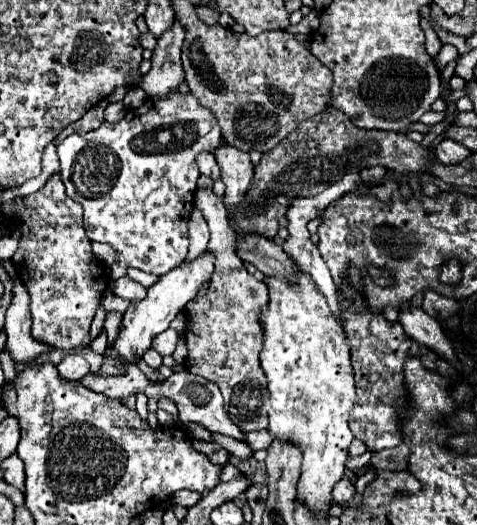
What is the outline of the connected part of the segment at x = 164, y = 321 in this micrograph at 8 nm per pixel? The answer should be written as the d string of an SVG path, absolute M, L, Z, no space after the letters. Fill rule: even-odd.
M204 253L200 255L196 261L192 263L182 263L178 269L172 269L170 273L162 275L160 281L156 285L152 285L148 289L148 297L142 301L132 301L130 307L124 313L118 337L114 339L114 357L104 355L104 363L100 365L100 371L96 375L100 377L118 377L126 373L126 365L128 363L136 363L136 359L140 359L150 347L152 347L152 339L162 333L166 327L170 327L172 319L186 307L186 303L190 299L196 297L200 285L212 277L214 271L214 257L212 253ZM120 357L120 363L118 363Z

